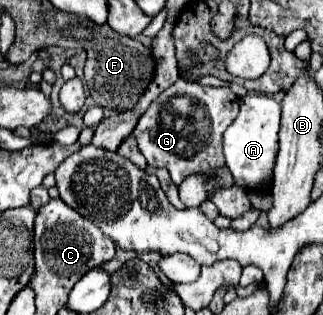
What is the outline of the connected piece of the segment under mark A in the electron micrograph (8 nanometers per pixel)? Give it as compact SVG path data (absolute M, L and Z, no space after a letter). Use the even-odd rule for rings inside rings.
M248 93L240 99L240 115L236 121L224 131L222 149L226 157L226 167L230 169L234 183L256 191L260 187L268 187L274 177L274 163L278 155L278 127L280 127L280 105L266 95Z

